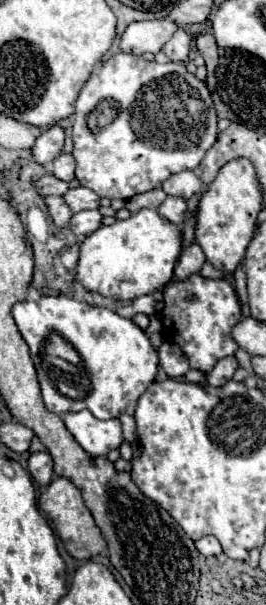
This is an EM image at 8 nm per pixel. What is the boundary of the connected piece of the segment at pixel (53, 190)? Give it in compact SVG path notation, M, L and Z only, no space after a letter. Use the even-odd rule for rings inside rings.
M47 174L47 176L43 176L43 178L37 180L37 190L39 190L41 196L49 196L49 194L63 196L69 190L69 184L63 182L63 180L59 180L53 174Z

